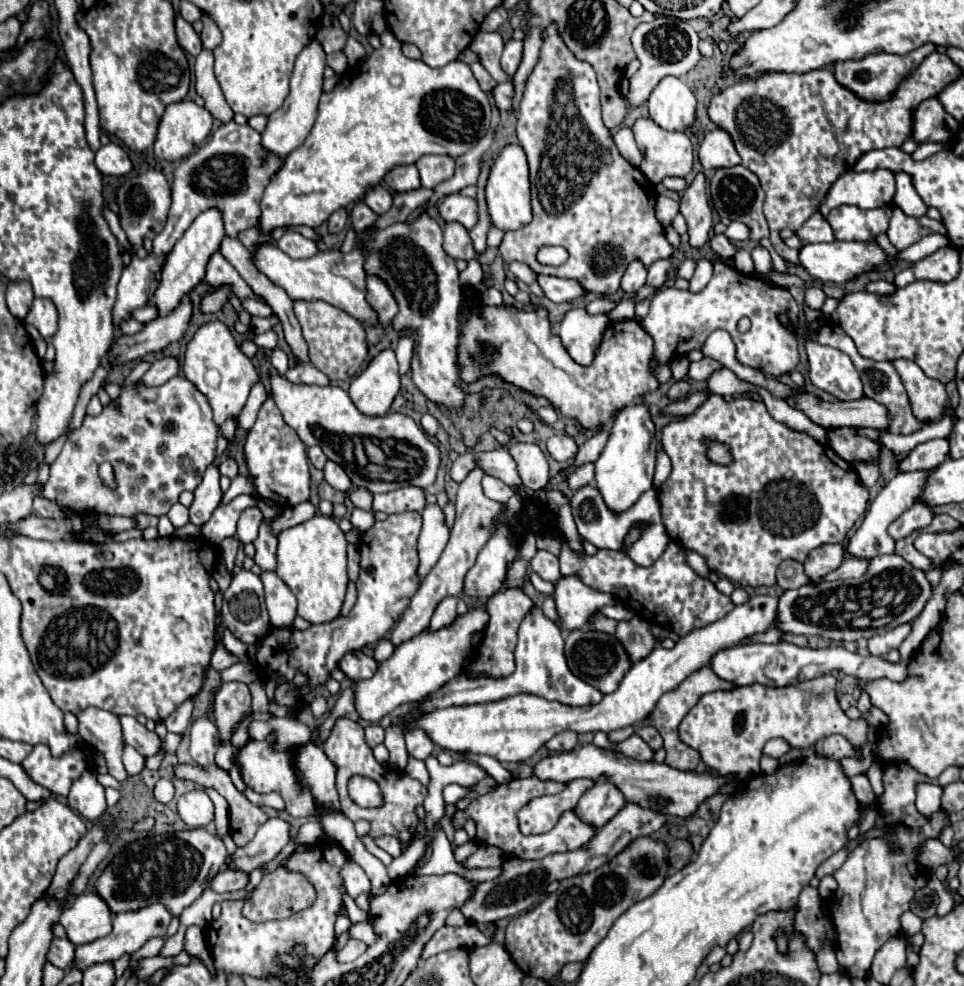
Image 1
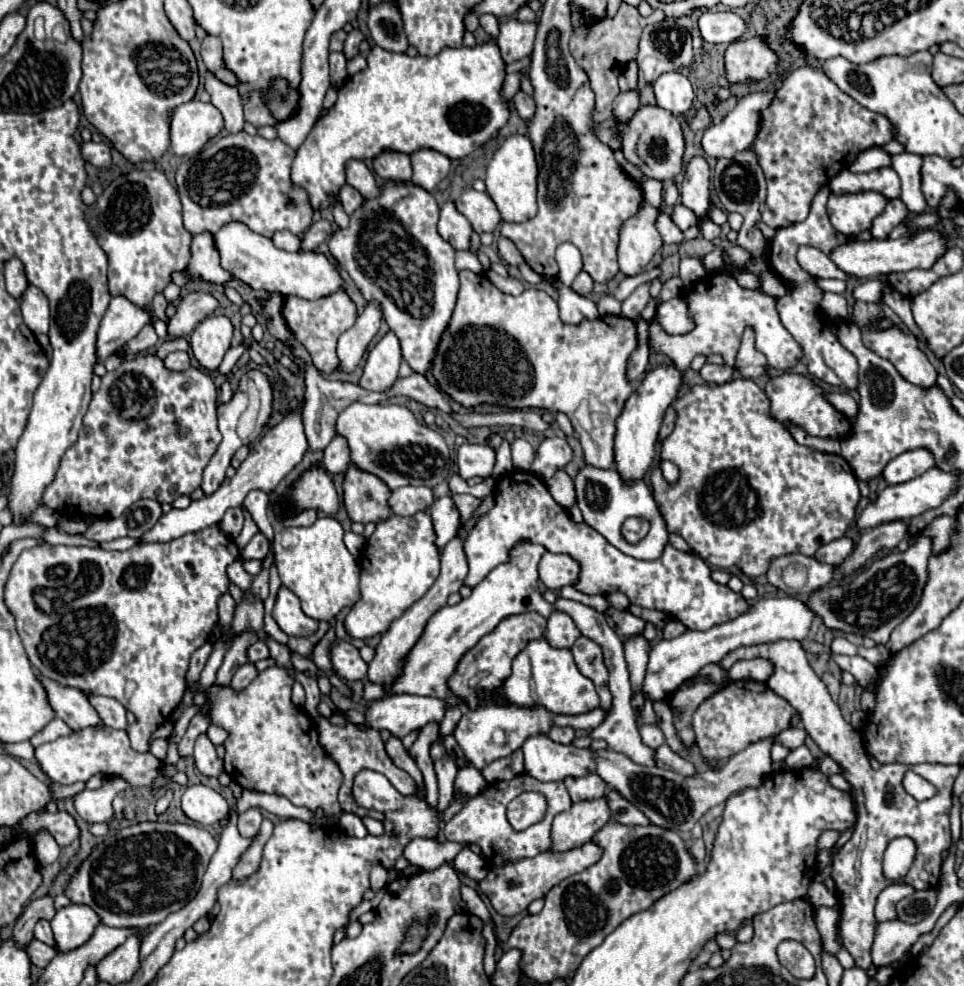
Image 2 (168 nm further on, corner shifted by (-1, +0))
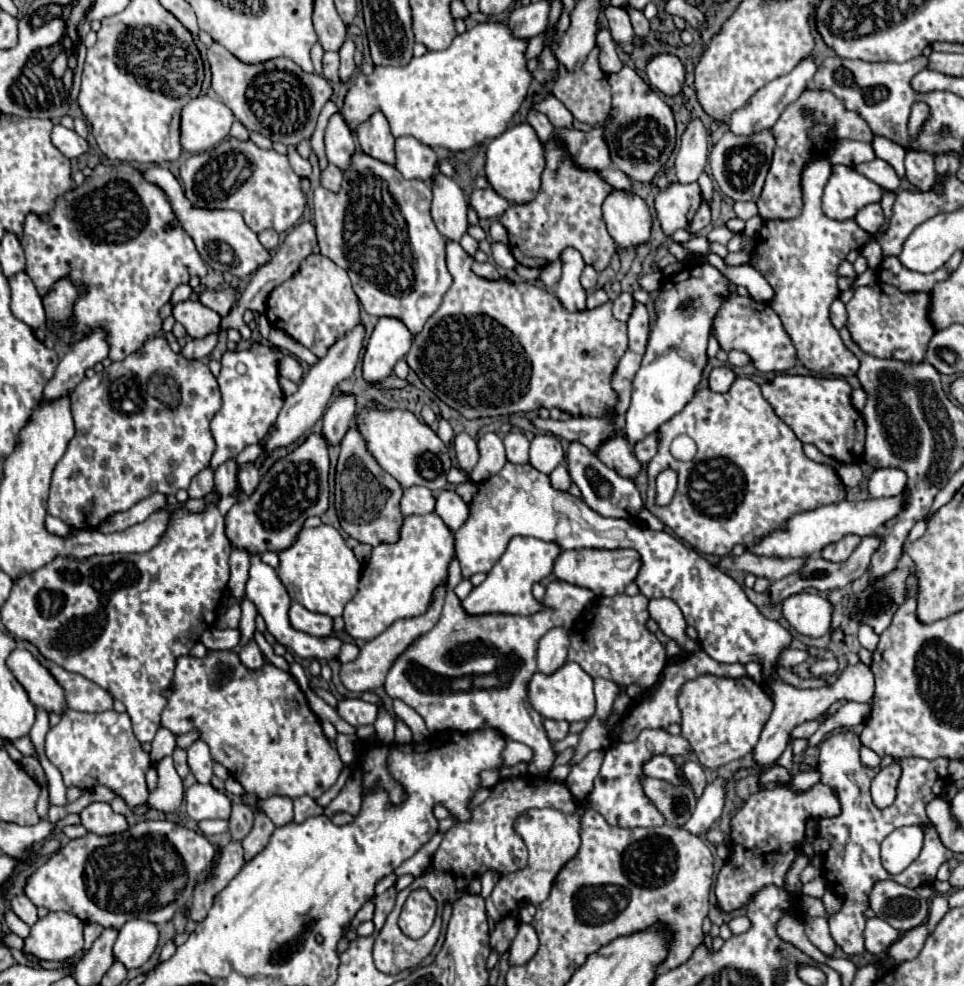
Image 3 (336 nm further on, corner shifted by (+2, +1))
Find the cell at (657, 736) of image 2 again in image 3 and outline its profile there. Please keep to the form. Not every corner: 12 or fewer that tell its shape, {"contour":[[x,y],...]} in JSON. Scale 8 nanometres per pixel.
{"contour":[[665,729],[605,751],[587,805],[619,827],[663,825],[639,787],[641,763],[683,755]]}

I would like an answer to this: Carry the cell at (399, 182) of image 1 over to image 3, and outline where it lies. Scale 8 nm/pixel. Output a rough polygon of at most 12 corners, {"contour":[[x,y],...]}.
{"contour":[[383,115],[359,125],[365,155],[395,165],[395,139]]}

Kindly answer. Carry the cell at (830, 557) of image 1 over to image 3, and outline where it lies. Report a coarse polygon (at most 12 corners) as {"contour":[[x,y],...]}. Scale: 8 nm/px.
{"contour":[[857,535],[823,547],[821,557],[827,561],[847,561],[859,545]]}

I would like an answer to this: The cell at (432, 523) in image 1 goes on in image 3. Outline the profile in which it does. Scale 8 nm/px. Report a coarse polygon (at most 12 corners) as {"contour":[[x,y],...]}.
{"contour":[[441,491],[435,513],[455,533],[469,507],[455,491]]}

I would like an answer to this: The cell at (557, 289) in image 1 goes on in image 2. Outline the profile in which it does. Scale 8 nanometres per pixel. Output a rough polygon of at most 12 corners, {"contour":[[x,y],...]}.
{"contour":[[580,272],[572,290],[588,296],[594,286],[588,272]]}

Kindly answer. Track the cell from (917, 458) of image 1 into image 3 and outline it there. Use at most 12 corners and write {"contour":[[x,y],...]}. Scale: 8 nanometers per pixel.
{"contour":[[897,467],[875,469],[871,497],[891,497],[905,489],[907,473]]}

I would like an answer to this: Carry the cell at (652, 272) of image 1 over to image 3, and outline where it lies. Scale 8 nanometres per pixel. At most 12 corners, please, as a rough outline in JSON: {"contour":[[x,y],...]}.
{"contour":[[619,293],[613,301],[613,315],[619,321],[631,317],[631,293]]}

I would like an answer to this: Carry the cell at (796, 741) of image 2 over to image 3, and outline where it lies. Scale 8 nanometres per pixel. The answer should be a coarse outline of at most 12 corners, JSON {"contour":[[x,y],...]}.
{"contour":[[817,721],[795,727],[791,733],[793,739],[807,739],[819,727]]}

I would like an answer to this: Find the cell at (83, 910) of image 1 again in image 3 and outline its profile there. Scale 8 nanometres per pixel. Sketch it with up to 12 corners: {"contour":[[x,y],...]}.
{"contour":[[49,913],[31,927],[25,951],[49,961],[83,951],[85,923]]}

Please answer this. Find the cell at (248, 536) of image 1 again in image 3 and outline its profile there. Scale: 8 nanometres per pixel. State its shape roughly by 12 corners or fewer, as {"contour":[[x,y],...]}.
{"contour":[[253,463],[241,469],[239,481],[247,497],[259,487]]}

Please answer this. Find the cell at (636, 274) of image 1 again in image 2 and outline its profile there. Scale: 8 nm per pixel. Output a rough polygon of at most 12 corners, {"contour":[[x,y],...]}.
{"contour":[[642,208],[620,228],[618,264],[640,274],[662,248],[658,208]]}

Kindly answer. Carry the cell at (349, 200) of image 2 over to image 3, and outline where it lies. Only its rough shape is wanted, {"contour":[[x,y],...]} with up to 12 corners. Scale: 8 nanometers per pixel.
{"contour":[[329,163],[321,173],[321,185],[341,191],[343,173]]}

